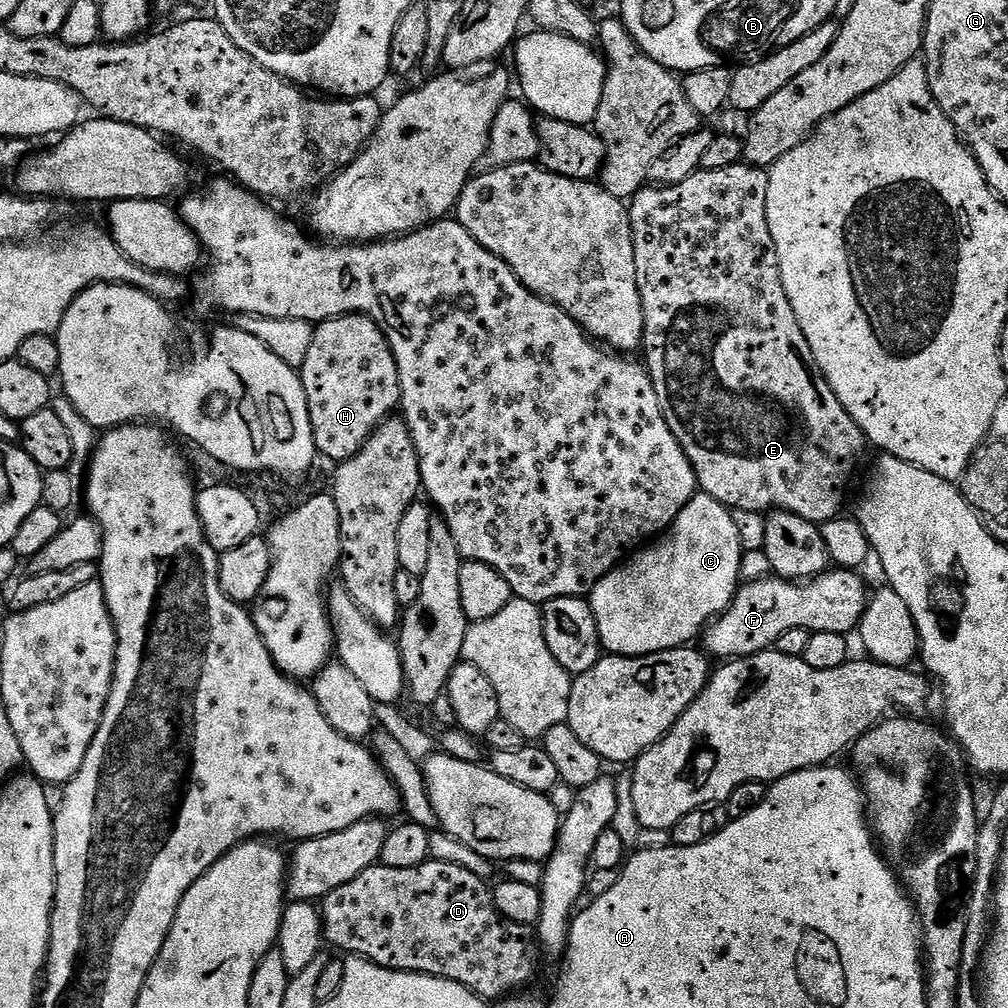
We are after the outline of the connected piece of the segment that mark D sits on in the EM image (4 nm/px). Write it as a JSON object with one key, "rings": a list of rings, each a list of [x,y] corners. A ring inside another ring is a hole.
{"rings":[[[429,858],[425,864],[410,866],[410,870],[398,870],[397,868],[385,868],[383,866],[367,868],[362,870],[362,874],[358,874],[358,878],[346,882],[346,886],[338,886],[338,890],[330,890],[330,894],[324,896],[318,911],[324,925],[325,941],[329,945],[332,943],[334,947],[341,948],[344,954],[361,956],[362,959],[369,960],[371,964],[377,964],[395,972],[421,972],[427,976],[453,980],[462,986],[466,986],[474,995],[479,996],[485,1002],[491,1002],[491,1000],[496,1002],[501,998],[507,998],[527,989],[524,987],[536,974],[536,956],[538,957],[538,952],[534,947],[534,936],[530,931],[529,925],[515,924],[507,920],[496,908],[494,892],[490,887],[489,881],[483,880],[477,874],[472,874],[468,870],[461,868],[461,866],[451,865],[450,862],[436,861]]]}

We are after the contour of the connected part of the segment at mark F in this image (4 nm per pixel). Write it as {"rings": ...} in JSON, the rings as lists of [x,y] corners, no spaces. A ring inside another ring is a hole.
{"rings":[[[829,570],[803,582],[781,580],[768,574],[765,580],[752,580],[737,587],[732,604],[704,629],[702,648],[709,657],[721,656],[719,659],[727,662],[769,651],[786,630],[804,628],[810,634],[848,634],[864,617],[869,599],[870,592],[864,589],[863,578],[852,570]]]}

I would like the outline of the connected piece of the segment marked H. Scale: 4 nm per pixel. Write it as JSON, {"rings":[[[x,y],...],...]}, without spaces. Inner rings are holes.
{"rings":[[[353,314],[351,316],[336,316],[333,320],[321,320],[312,329],[312,341],[310,342],[310,350],[306,353],[306,362],[299,368],[300,381],[306,390],[306,402],[308,403],[308,413],[310,414],[310,426],[314,434],[314,442],[316,443],[316,451],[321,457],[324,456],[328,460],[336,460],[335,462],[343,462],[349,460],[351,456],[356,456],[360,452],[365,441],[372,436],[372,432],[377,426],[393,415],[392,407],[395,409],[400,403],[400,375],[398,374],[398,366],[394,362],[392,352],[388,349],[388,340],[384,337],[380,328],[366,314]]]}

